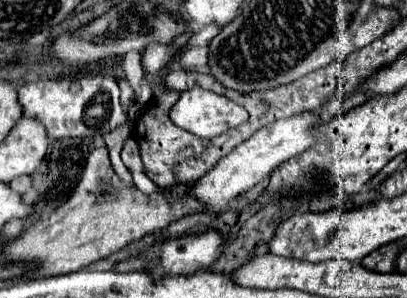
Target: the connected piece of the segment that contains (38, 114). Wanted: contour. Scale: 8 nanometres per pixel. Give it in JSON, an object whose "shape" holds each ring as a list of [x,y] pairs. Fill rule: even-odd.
{"shape":[[[81,77],[25,83],[17,89],[23,117],[37,119],[45,125],[49,139],[105,135],[127,123],[127,115],[119,103],[119,85],[111,77]]]}

